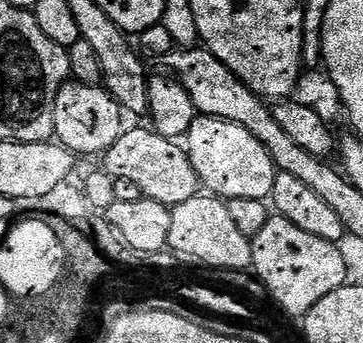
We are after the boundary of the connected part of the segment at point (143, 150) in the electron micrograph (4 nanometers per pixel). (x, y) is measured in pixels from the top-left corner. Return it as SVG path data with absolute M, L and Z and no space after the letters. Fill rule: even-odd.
M151 127L132 128L120 133L118 142L103 153L103 171L113 180L135 182L141 197L175 206L194 198L201 191L202 185L187 151L177 141L160 136ZM180 147L180 148L179 148Z

